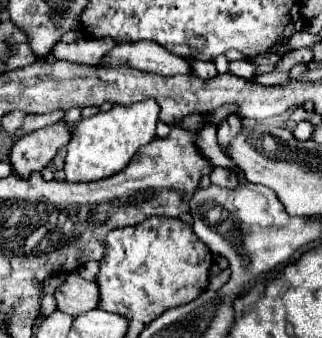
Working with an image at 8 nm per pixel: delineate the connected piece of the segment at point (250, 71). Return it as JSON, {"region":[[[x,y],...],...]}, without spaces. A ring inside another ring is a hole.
{"region":[[[250,59],[231,61],[229,63],[229,72],[248,80],[255,77],[256,68],[257,65],[254,64]]]}

